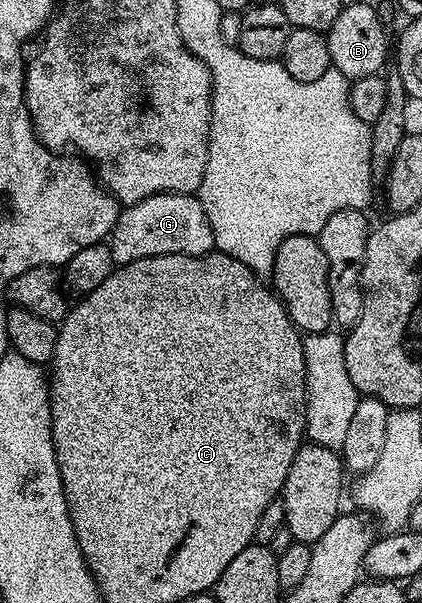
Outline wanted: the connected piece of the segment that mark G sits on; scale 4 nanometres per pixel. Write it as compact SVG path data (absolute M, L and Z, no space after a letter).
M153 194L139 202L131 202L119 213L114 229L108 235L108 245L115 263L119 266L132 260L144 260L152 256L168 256L169 254L187 254L200 256L211 253L215 249L212 236L212 224L208 224L208 216L194 194Z

